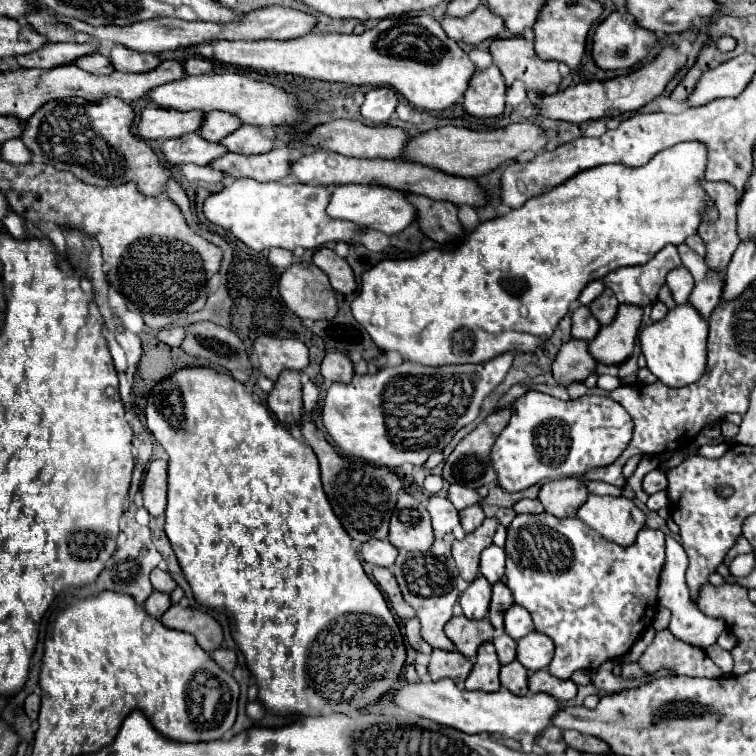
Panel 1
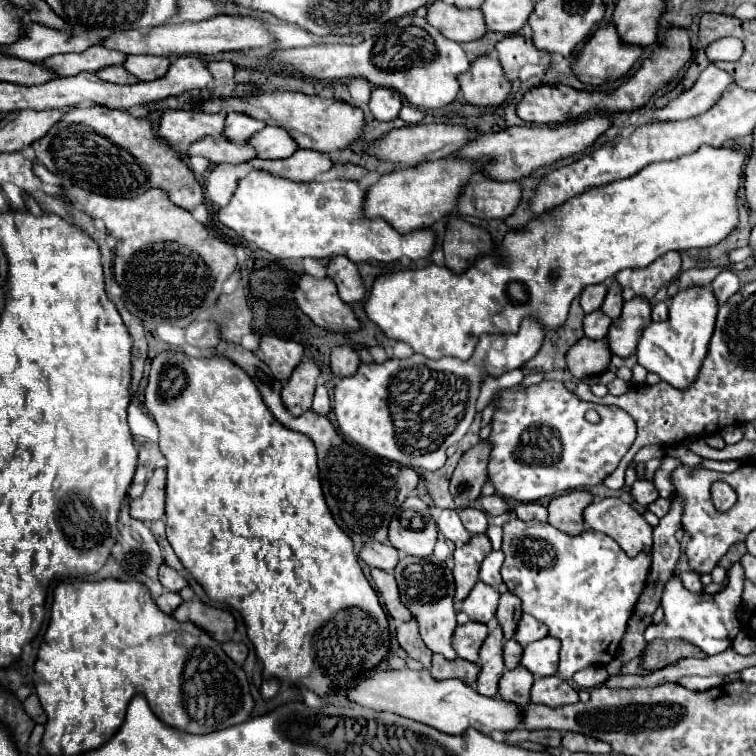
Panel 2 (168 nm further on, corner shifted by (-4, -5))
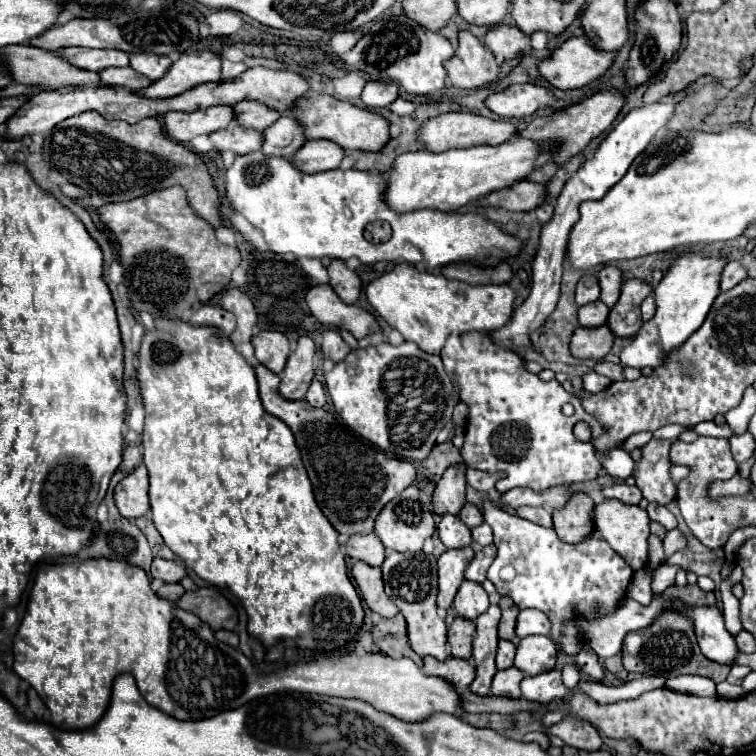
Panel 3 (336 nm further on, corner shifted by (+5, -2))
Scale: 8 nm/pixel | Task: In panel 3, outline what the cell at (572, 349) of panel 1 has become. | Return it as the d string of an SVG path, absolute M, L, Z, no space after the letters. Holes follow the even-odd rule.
M577 326L573 338L571 338L571 354L575 358L583 360L601 360L605 354L609 354L613 346L615 336L607 326L599 328L583 328Z

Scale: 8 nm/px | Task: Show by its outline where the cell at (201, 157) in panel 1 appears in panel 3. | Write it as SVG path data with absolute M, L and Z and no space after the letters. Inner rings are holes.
M231 122L229 128L213 132L211 140L215 142L215 146L225 152L225 150L233 150L237 154L249 154L255 150L261 150L263 146L263 132L239 126L235 122Z

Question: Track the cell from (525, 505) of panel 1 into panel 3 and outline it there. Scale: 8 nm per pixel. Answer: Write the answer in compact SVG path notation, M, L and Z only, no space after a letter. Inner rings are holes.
M523 506L523 508L517 508L517 516L519 518L527 518L539 526L545 526L545 528L551 528L553 526L553 520L551 520L551 512L545 510L545 508L531 508L531 506Z

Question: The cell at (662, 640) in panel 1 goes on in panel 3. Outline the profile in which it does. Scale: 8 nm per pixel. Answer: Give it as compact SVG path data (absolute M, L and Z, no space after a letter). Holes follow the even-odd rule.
M643 566L643 568L635 570L635 574L633 574L633 578L631 578L625 594L629 598L641 602L643 606L647 606L653 600L653 592L651 592L649 584L651 584L651 572L649 572L647 566Z

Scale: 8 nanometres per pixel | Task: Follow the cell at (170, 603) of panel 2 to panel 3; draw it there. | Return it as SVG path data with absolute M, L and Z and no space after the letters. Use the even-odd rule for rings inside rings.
M163 584L159 590L157 590L157 594L159 596L163 596L163 598L167 598L167 600L171 600L171 602L177 602L183 594L185 594L185 590L183 590L183 586L181 584Z

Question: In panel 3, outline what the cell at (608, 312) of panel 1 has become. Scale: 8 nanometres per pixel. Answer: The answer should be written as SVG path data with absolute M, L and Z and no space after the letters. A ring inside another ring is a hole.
M605 266L599 272L599 284L601 284L601 300L613 308L615 302L619 300L621 286L623 286L623 272L615 266Z

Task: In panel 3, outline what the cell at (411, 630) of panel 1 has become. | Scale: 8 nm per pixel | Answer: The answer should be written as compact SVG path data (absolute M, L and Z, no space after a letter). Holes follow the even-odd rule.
M397 614L395 618L381 618L373 626L373 642L383 654L391 658L411 658L413 662L417 662L417 666L423 666L423 658L417 656L409 646L407 626L401 614Z

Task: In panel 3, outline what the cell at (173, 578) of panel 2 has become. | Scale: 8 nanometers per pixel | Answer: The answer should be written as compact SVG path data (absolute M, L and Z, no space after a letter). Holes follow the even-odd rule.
M155 558L151 564L151 576L153 578L161 578L163 582L179 582L185 576L185 566L175 564L173 560L163 560L163 558Z

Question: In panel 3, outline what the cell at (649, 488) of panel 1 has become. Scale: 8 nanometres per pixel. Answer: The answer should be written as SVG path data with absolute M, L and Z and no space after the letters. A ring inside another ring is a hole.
M613 484L601 490L603 498L615 498L621 500L625 504L639 504L641 502L641 490L637 486L629 486L629 484Z

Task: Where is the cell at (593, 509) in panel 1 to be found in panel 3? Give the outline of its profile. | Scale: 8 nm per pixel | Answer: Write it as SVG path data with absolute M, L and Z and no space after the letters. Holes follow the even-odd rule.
M603 500L595 506L595 528L603 540L609 542L611 548L615 548L617 554L621 554L629 566L635 570L643 568L647 562L647 538L649 538L649 516L641 506L623 504L619 500Z

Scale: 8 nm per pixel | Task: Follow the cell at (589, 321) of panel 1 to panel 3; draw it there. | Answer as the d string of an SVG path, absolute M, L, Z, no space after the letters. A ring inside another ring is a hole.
M601 300L579 308L579 324L585 328L603 326L607 322L607 316L609 316L609 308Z

